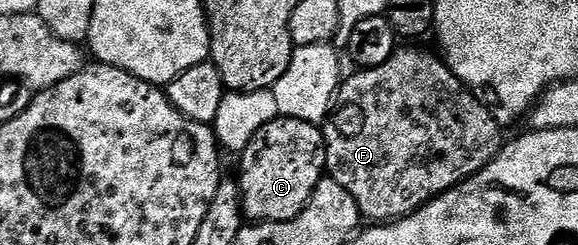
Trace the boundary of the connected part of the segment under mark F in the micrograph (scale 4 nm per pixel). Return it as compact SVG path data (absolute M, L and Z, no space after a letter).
M401 46L392 54L390 61L385 61L385 63L377 67L365 67L355 73L357 75L352 75L349 79L347 76L341 82L331 114L328 115L322 130L324 132L326 161L328 162L327 174L334 181L338 181L338 185L342 185L342 189L346 189L346 193L350 193L350 197L354 197L361 216L365 220L379 225L413 215L419 207L429 203L435 195L446 193L452 187L457 187L460 183L467 181L472 175L478 174L499 153L502 146L502 138L500 139L502 124L496 120L489 104L473 95L472 90L449 69L447 63L444 62L439 54L431 55L430 52L419 51L416 47Z

